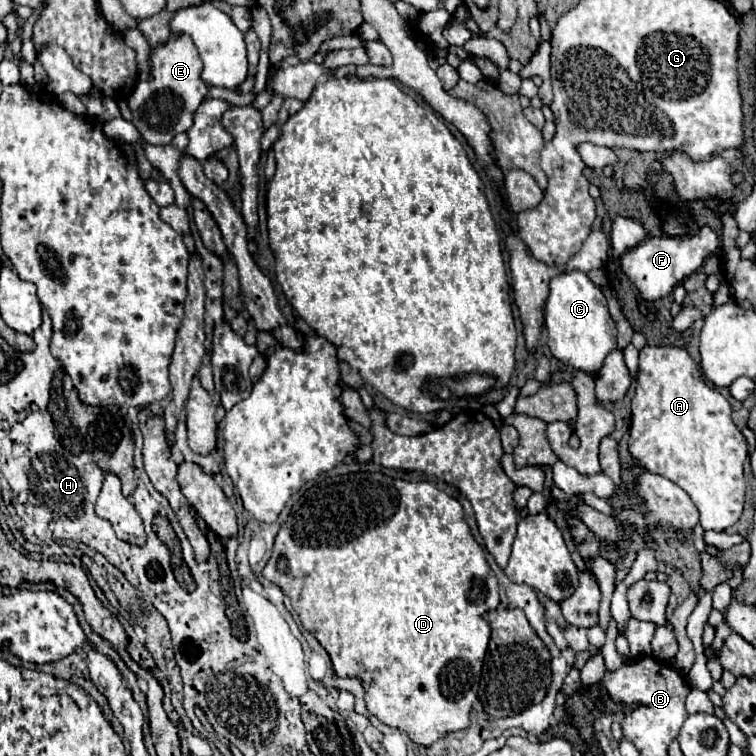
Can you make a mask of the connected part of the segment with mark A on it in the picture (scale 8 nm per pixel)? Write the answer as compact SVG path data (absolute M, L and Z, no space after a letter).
M645 346L639 352L639 374L637 374L637 388L631 400L631 438L629 438L629 452L633 458L653 474L661 474L681 486L693 500L693 504L701 512L701 526L703 530L723 532L733 526L743 512L745 500L745 476L743 476L743 462L747 458L747 442L743 434L731 420L731 406L729 402L713 388L709 388L695 360L689 356L685 348L669 346L669 348L655 348Z

